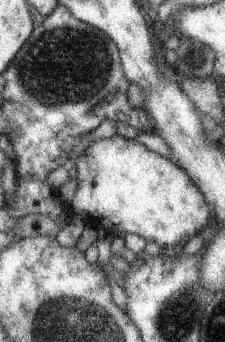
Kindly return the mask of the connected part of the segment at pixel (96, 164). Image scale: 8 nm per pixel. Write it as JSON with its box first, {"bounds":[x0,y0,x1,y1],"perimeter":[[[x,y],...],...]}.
{"bounds":[70,134,209,248],"perimeter":[[[117,134],[110,138],[96,139],[89,143],[73,162],[76,171],[75,180],[77,181],[77,185],[76,192],[70,202],[72,212],[75,214],[86,213],[88,222],[93,223],[96,228],[102,228],[112,237],[115,235],[122,235],[123,237],[125,234],[137,234],[145,239],[145,241],[149,240],[157,242],[161,247],[166,248],[169,246],[179,246],[180,241],[183,238],[187,241],[193,235],[201,233],[205,225],[207,225],[207,219],[209,218],[209,207],[207,207],[207,202],[204,200],[199,189],[197,189],[195,183],[193,183],[191,178],[185,173],[185,171],[183,171],[183,168],[171,160],[166,159],[151,150],[147,150],[147,147],[143,146],[143,144],[136,140],[126,139]]]}

